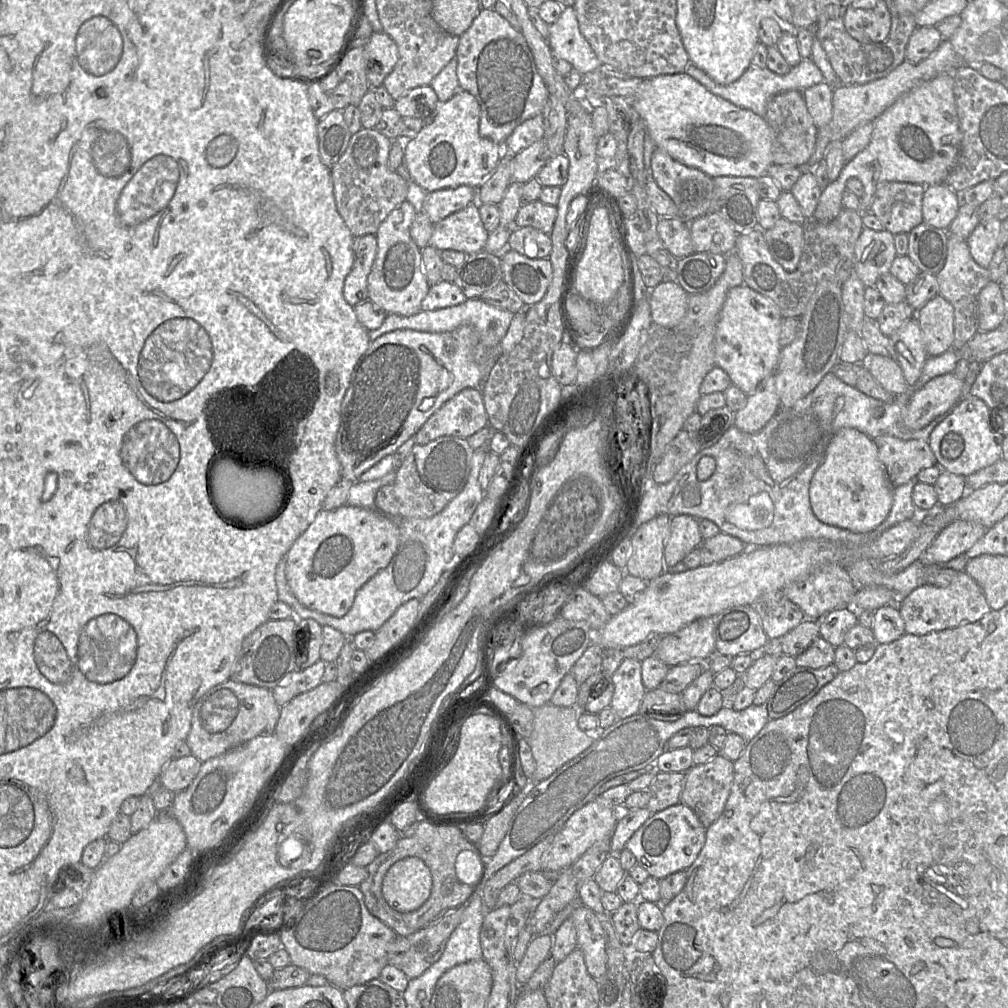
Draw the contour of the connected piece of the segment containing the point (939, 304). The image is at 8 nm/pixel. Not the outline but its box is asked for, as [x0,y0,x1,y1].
[917,294,954,356]

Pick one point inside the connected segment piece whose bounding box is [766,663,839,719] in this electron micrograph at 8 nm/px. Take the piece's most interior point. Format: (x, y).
(799, 685)

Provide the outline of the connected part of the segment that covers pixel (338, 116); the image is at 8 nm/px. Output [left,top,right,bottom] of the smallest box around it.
[317,109,353,168]

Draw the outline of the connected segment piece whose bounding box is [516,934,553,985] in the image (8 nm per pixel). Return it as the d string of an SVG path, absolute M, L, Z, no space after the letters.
M535 935L528 944L526 952L516 965L516 980L525 985L540 964L549 956L553 944L553 935Z

